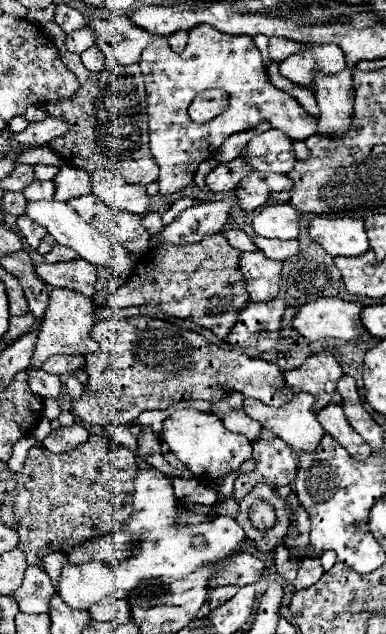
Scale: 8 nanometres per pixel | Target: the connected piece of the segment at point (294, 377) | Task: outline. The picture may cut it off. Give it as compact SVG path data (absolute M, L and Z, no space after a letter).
M330 352L312 354L308 356L308 360L304 360L302 366L282 374L290 388L300 388L314 396L314 412L324 408L328 402L342 404L342 398L336 390L336 382L342 376L342 366Z

